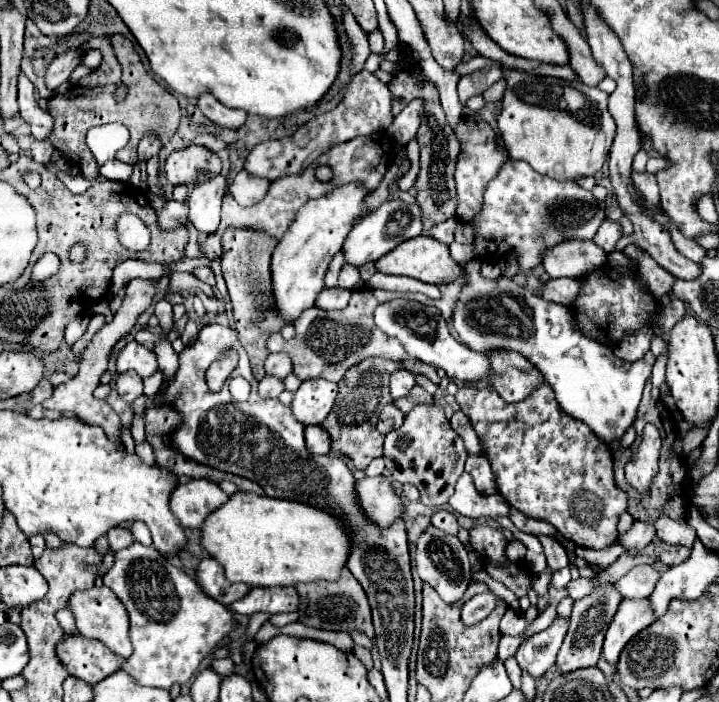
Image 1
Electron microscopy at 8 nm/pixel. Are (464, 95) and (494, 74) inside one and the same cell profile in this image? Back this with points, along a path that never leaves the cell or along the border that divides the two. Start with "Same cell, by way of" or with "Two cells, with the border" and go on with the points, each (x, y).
Same cell, by way of (480, 86)

